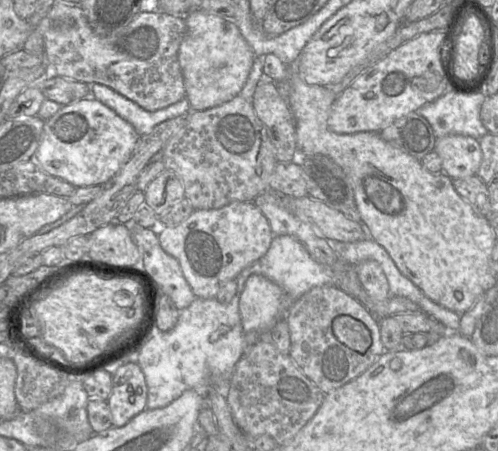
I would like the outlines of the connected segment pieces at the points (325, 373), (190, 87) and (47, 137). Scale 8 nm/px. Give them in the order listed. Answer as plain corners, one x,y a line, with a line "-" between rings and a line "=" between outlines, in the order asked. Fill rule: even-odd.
324,285
314,287
295,300
286,312
286,320
290,329
290,357
301,371
324,393
329,393
346,383
352,381
370,366
385,352
381,340
380,320
376,318
362,303
353,296
344,292
335,285
-
348,315
362,321
368,328
372,342
370,347
359,353
340,342
332,331
332,322
337,316
=
193,9
184,19
186,33
178,59
191,111
202,111
230,101
240,94
248,79
256,57
254,51
232,18
=
89,96
62,106
55,115
45,120
43,137
35,153
35,161
47,174
64,180
75,188
102,186
128,161
140,137
130,123
102,102

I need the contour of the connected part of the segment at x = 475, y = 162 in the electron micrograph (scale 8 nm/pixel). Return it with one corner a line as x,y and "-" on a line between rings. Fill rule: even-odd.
463,135
437,138
434,151
442,160
442,171
452,180
475,176
482,161
478,140

